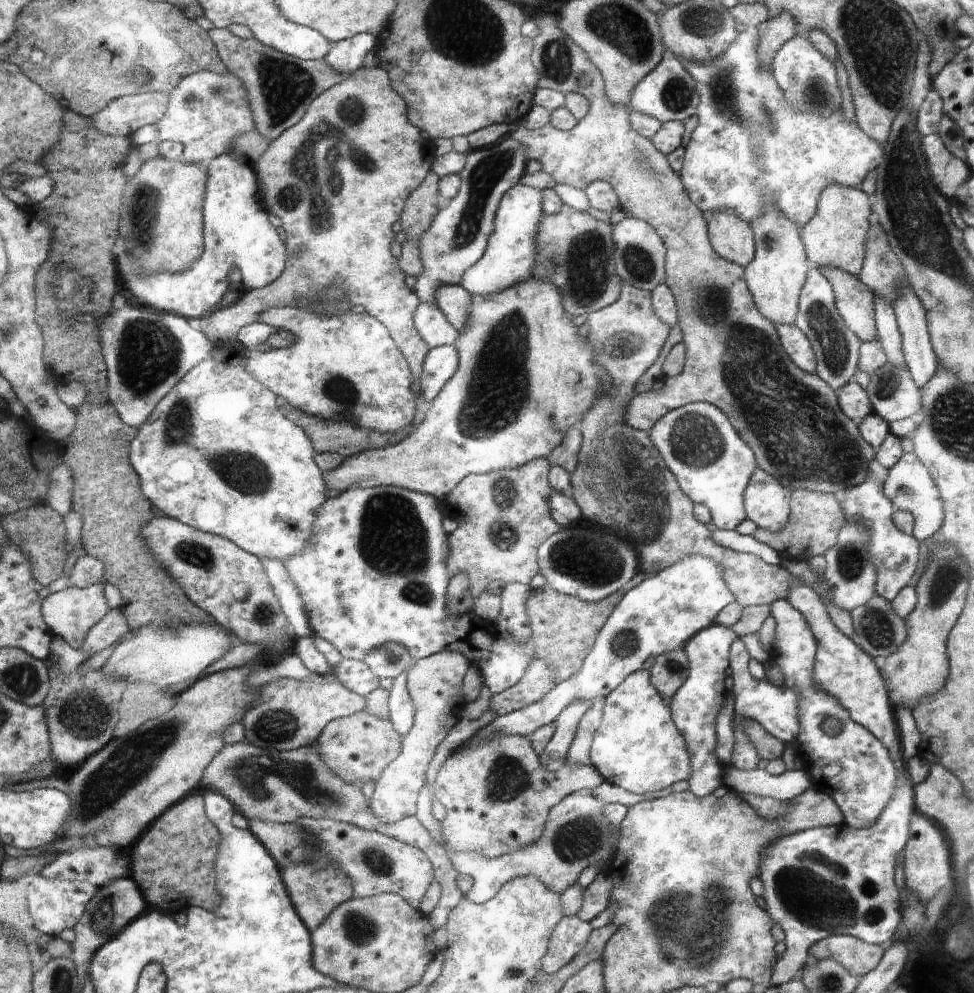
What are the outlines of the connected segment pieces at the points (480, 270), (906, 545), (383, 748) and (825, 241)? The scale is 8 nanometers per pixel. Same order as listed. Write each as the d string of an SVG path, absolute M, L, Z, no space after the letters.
M522 184L504 194L495 218L492 242L488 244L484 256L467 270L460 284L471 296L487 297L487 294L498 293L500 289L507 289L510 284L526 280L532 274L536 258L536 232L539 232L544 216L542 199L540 189Z
M872 467L867 479L861 485L845 491L844 494L839 495L839 498L845 510L846 521L854 521L855 523L864 521L869 528L871 532L869 551L877 572L875 592L883 599L893 601L898 592L917 573L918 539L912 535L904 534L895 525L895 508L891 500L884 494L883 472L878 467Z
M360 711L330 722L320 733L316 748L324 762L328 762L328 766L332 766L332 770L340 774L340 778L348 778L348 782L376 782L382 776L384 768L402 752L402 740L402 735L389 718L378 718Z
M828 185L819 198L817 212L802 226L803 245L811 265L837 266L854 276L859 275L866 260L873 214L869 195L859 187Z

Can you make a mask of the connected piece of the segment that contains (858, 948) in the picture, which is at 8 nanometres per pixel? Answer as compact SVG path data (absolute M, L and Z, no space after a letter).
M832 935L811 946L810 960L832 960L862 977L874 970L886 949L850 935Z

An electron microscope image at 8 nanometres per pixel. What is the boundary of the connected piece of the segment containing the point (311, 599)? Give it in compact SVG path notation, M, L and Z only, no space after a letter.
M379 486L369 489L348 489L342 491L339 496L332 497L330 501L324 504L322 510L314 522L314 536L311 538L310 544L304 548L303 552L284 561L284 566L289 572L290 578L299 586L302 600L307 610L309 625L311 626L311 634L314 637L324 639L329 642L342 654L343 658L356 659L363 661L373 650L384 644L396 643L401 644L409 653L412 660L421 660L430 657L434 653L442 651L458 651L468 658L473 666L478 668L483 677L483 684L491 692L492 695L502 693L506 689L510 689L522 680L524 673L527 672L528 665L535 658L535 646L533 640L521 642L506 642L504 638L496 636L492 622L485 621L476 613L466 611L466 616L454 616L451 614L447 606L447 586L450 585L451 572L447 569L448 558L448 540L446 534L442 530L442 508L440 502L434 496L428 496L421 492L414 492L405 488L395 486Z

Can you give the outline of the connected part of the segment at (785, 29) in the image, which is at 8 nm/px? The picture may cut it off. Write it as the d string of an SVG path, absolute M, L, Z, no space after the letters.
M780 10L758 26L760 34L758 54L760 54L762 66L770 69L771 64L775 60L776 53L792 37L799 34L800 30L795 27L793 21L792 15L784 12L784 10Z

